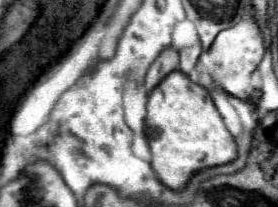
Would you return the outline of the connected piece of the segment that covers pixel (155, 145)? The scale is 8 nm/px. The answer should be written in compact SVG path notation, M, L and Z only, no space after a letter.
M172 71L148 97L146 143L152 175L168 189L182 191L190 177L202 169L232 163L238 157L236 141L226 129L206 87L192 83L184 73Z

